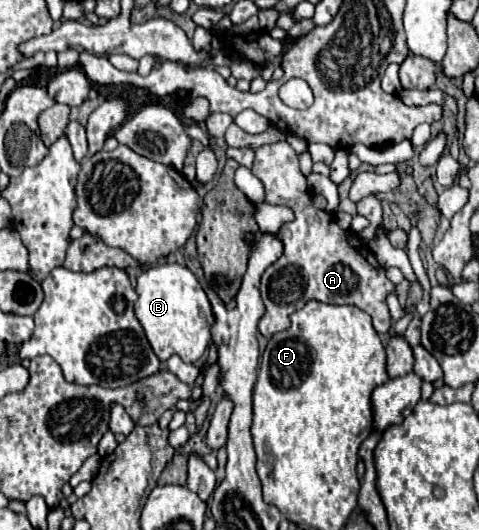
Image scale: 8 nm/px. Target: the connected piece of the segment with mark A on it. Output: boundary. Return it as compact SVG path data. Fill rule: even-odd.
M286 140L259 147L255 151L252 173L266 187L266 203L288 205L296 219L284 223L278 231L284 243L282 257L272 263L262 275L262 299L266 315L260 321L260 333L270 339L274 333L290 327L290 313L302 309L308 301L316 299L332 305L354 305L372 317L378 333L388 333L392 317L386 305L386 297L396 291L388 281L384 267L374 259L368 245L358 241L358 235L344 231L332 215L312 205L312 191L308 191L306 177L298 171L298 155Z

